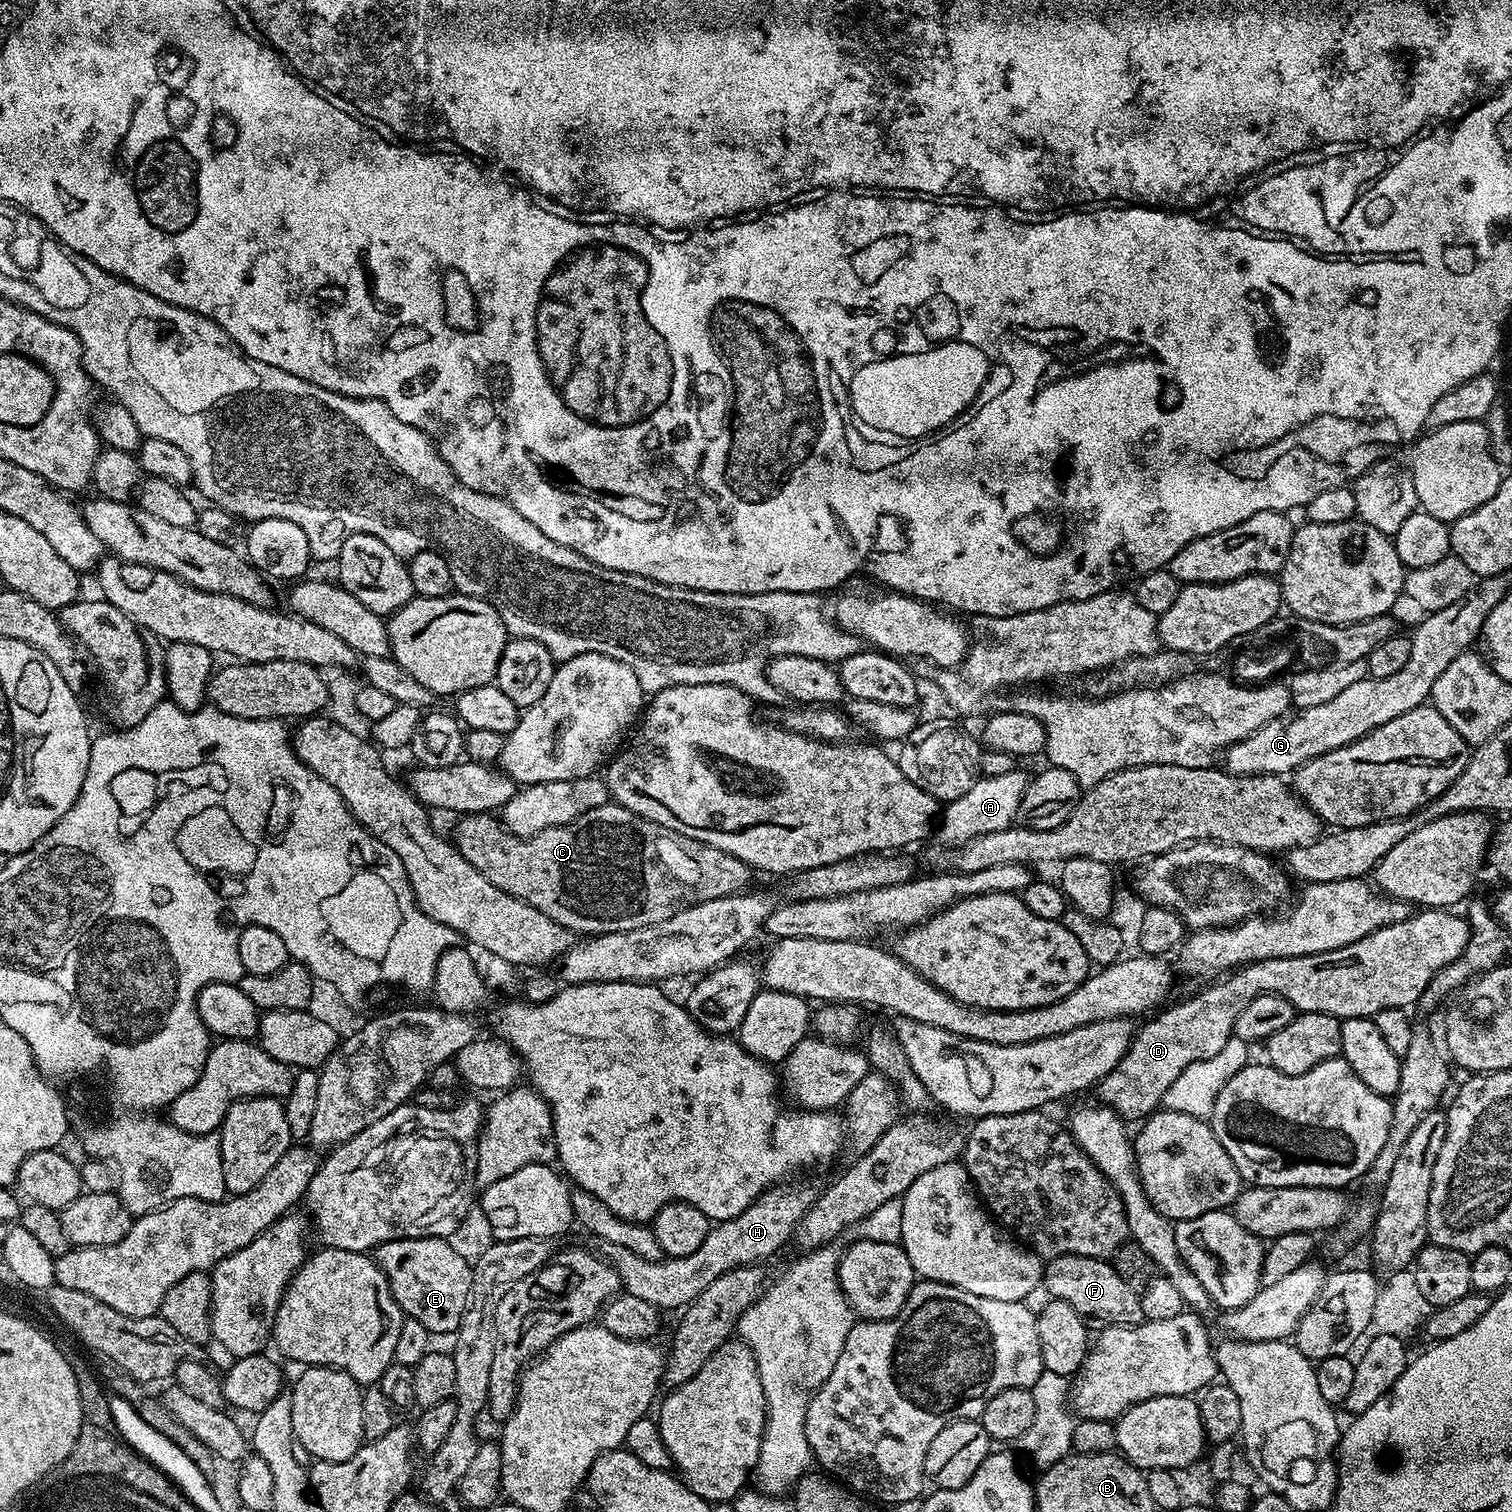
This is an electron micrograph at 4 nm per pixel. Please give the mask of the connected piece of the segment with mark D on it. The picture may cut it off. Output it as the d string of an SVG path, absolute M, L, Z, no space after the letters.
M1429 908L1417 913L1417 916L1416 913L1410 914L1402 922L1394 922L1390 926L1374 930L1366 938L1358 938L1358 942L1342 946L1338 950L1294 958L1254 960L1225 975L1221 984L1212 984L1181 1004L1169 1003L1160 1010L1165 1012L1157 1011L1151 1017L1153 1020L1149 1024L1144 1024L1141 1028L1139 1025L1118 1066L1114 1066L1114 1070L1110 1070L1110 1074L1106 1074L1106 1078L1100 1080L1099 1103L1113 1108L1128 1122L1140 1122L1151 1116L1161 1105L1174 1078L1178 1078L1178 1074L1182 1074L1186 1066L1202 1062L1206 1058L1214 1058L1214 1054L1218 1054L1218 1050L1222 1050L1222 1046L1226 1046L1226 1042L1232 1037L1234 1018L1238 1018L1238 1014L1242 1014L1242 1010L1246 1010L1246 1006L1262 994L1278 994L1286 998L1295 1006L1297 1013L1330 1014L1339 1021L1363 1016L1375 1018L1378 1010L1387 1008L1411 1009L1411 1004L1423 997L1426 986L1430 986L1434 974L1438 974L1438 970L1442 970L1462 955L1469 933L1467 919L1463 915L1455 916L1455 911Z

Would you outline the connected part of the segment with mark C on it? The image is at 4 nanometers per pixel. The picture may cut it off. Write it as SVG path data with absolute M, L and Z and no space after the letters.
M615 802L582 814L572 824L547 828L533 836L516 836L492 814L464 814L457 820L460 821L454 835L456 849L478 870L478 874L482 874L482 878L494 882L498 890L522 898L522 902L534 906L534 910L542 910L546 918L554 918L558 926L569 928L573 934L584 938L666 922L666 918L674 918L674 914L695 904L735 896L754 876L753 869L734 858L734 854L686 838L686 834L678 834L678 830L658 826L658 822L650 822Z

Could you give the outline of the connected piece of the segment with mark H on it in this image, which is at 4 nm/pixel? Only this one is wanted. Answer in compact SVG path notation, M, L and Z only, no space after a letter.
M792 1182L767 1188L753 1204L742 1210L742 1214L709 1227L706 1242L702 1242L694 1254L686 1254L686 1258L670 1256L660 1261L647 1261L623 1246L599 1239L595 1241L595 1251L618 1274L620 1287L627 1295L642 1298L642 1302L650 1302L650 1306L661 1310L683 1310L710 1286L710 1282L722 1278L722 1274L735 1268L759 1265L764 1262L760 1260L770 1259L787 1240L793 1239L800 1220L816 1201L818 1192L808 1184L788 1183Z

